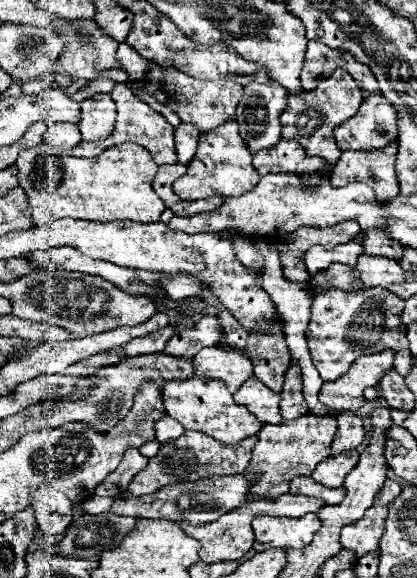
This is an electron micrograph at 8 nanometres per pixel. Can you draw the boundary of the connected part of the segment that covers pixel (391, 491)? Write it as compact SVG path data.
M386 480L382 490L378 492L374 504L370 510L366 510L364 518L348 524L342 528L340 544L342 548L356 554L356 558L362 558L364 554L378 552L378 542L384 534L384 522L388 516L388 504L400 494L400 484L396 480Z

